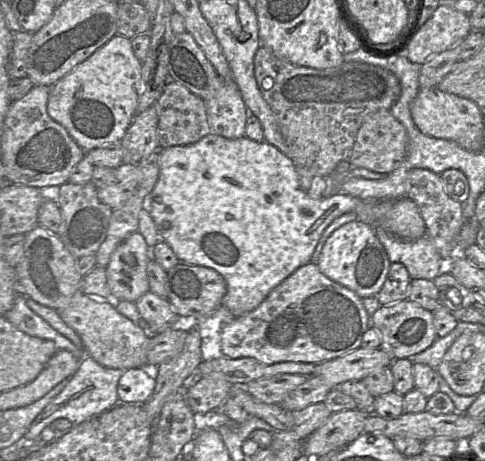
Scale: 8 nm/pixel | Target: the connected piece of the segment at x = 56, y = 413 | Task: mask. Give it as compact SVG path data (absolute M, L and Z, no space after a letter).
M85 355L76 372L69 378L64 389L34 419L21 443L36 443L41 432L60 418L68 419L74 426L98 417L119 403L118 382L125 370L100 365L92 357Z

